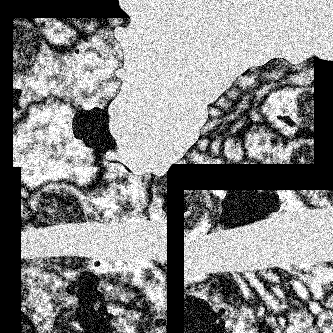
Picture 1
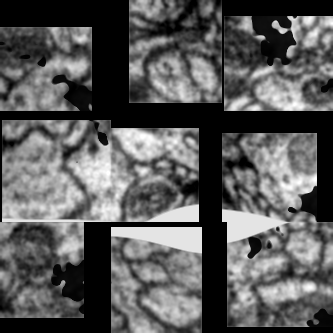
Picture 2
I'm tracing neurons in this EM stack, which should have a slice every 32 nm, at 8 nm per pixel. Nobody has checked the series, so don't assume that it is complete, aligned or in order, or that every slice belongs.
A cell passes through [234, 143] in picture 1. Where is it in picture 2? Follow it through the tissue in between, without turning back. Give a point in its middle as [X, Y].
[229, 152]

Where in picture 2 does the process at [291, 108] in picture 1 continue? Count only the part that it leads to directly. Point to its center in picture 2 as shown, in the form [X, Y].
[306, 98]

